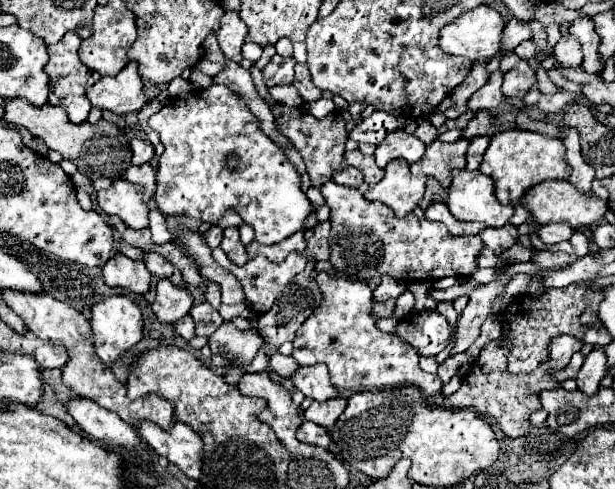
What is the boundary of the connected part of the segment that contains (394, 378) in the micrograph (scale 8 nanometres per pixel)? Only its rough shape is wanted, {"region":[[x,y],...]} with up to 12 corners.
{"region":[[317,274],[325,300],[293,340],[299,366],[327,364],[349,392],[437,374],[381,332],[365,282]]}

